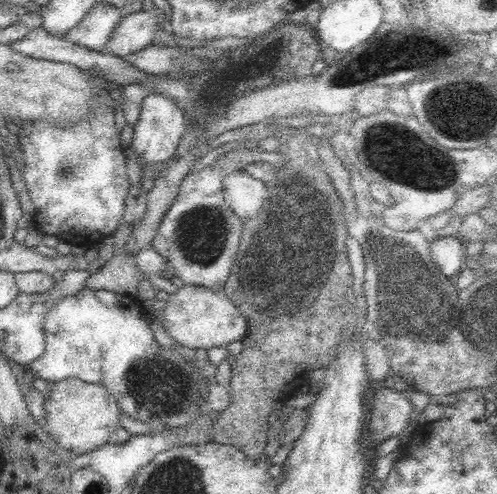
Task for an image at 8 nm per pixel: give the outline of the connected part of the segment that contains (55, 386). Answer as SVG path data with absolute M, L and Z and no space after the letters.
M76 377L49 383L45 400L46 428L51 438L74 456L100 448L120 427L121 411L116 399L103 384L88 384Z

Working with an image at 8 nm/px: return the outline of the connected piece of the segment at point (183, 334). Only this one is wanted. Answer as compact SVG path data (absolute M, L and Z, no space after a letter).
M180 285L178 292L170 294L164 308L164 326L168 337L175 346L182 345L185 350L226 347L236 341L241 341L248 328L247 321L234 305L231 295L214 293L198 285Z

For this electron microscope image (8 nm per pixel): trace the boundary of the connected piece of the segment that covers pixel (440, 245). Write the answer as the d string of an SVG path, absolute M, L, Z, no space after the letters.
M458 236L439 237L430 242L430 254L439 272L448 279L464 268L464 244Z

